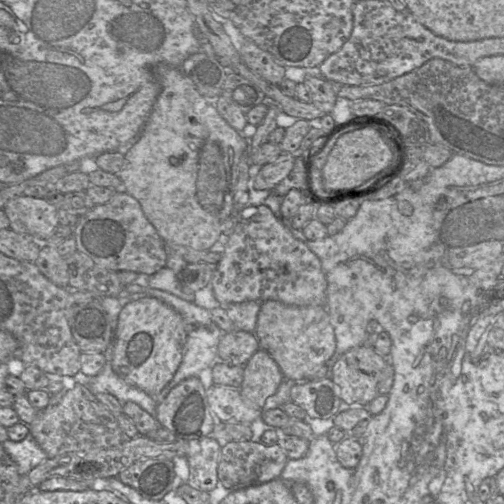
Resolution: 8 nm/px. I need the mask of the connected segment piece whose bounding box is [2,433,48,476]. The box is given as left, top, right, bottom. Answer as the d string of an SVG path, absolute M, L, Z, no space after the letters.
M30 433L22 441L11 441L9 439L3 442L2 445L17 464L21 476L26 475L48 459L47 454Z

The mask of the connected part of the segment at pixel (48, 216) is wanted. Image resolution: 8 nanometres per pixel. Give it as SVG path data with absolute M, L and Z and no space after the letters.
M22 195L10 200L4 211L10 229L31 236L39 242L46 241L59 225L58 206L45 198Z

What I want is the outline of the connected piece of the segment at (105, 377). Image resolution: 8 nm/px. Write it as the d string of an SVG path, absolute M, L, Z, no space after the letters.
M113 341L103 354L106 359L103 369L98 375L89 377L89 382L86 387L94 394L109 393L116 397L121 403L128 401L134 402L155 417L158 405L156 398L128 384L113 371Z

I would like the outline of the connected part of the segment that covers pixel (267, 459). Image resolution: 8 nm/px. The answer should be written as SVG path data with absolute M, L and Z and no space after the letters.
M258 438L230 441L221 448L218 465L219 484L227 490L243 489L280 478L288 457L279 444L265 445Z

